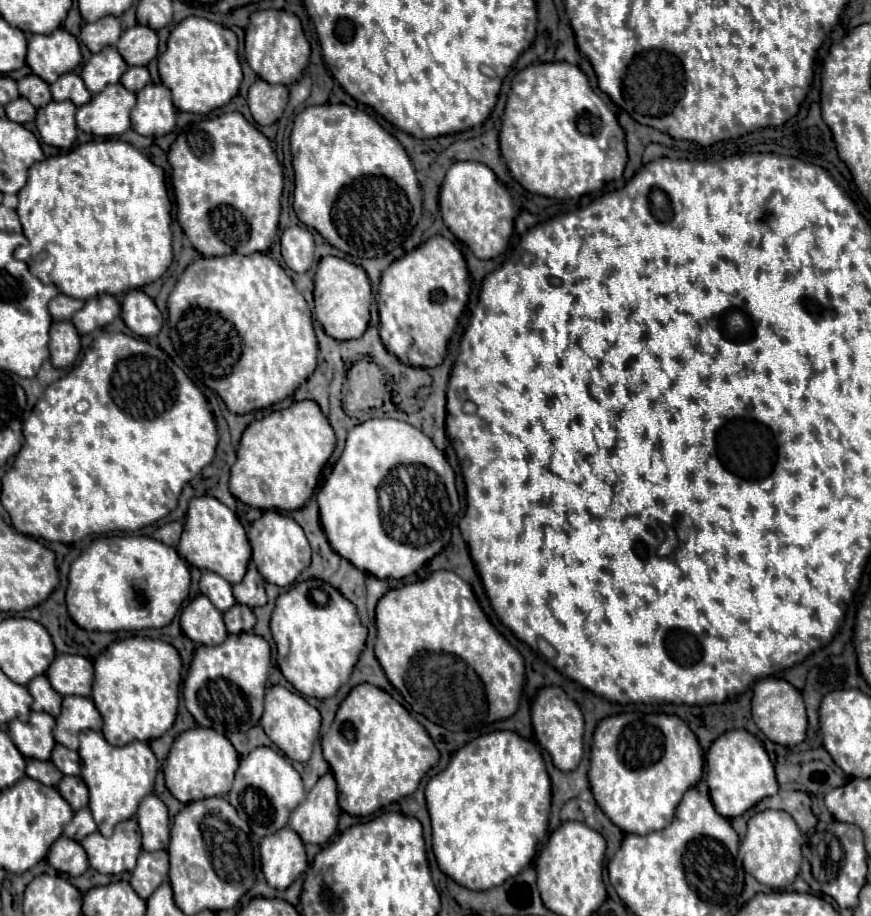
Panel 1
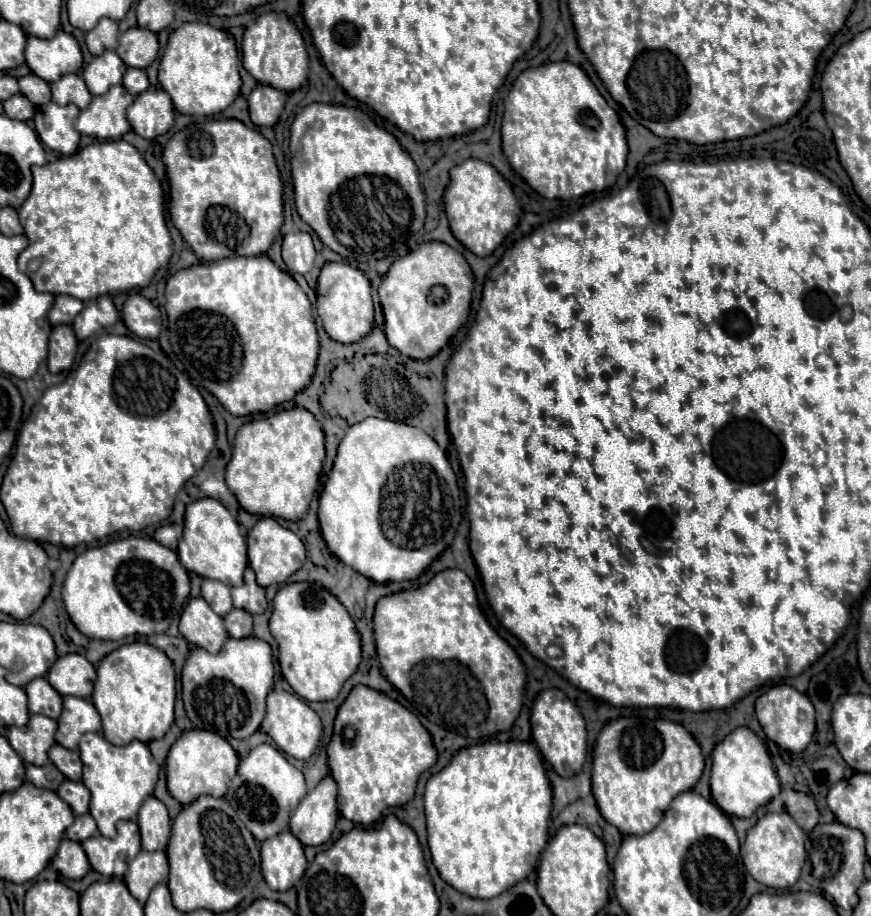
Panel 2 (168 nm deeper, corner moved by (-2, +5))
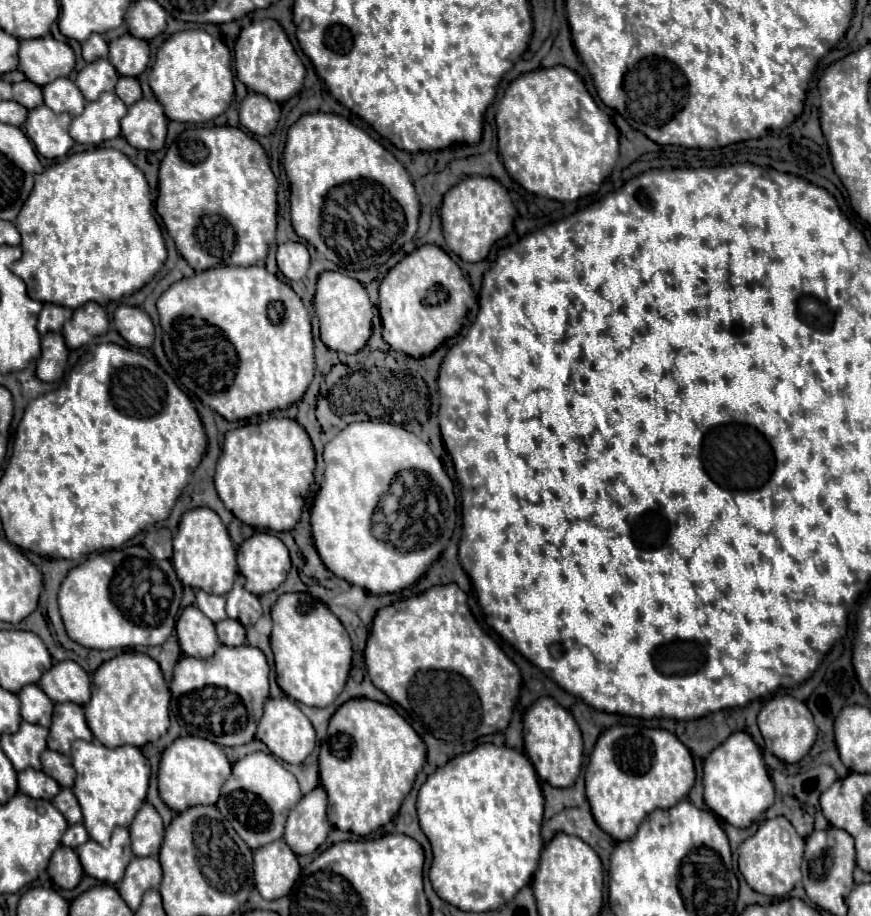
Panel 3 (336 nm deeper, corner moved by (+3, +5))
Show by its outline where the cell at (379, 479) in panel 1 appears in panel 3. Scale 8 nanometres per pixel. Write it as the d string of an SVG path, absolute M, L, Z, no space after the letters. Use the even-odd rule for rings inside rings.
M371 420L343 428L325 444L323 458L327 466L325 480L311 508L313 540L323 564L335 576L371 594L399 592L417 582L427 566L437 560L455 530L453 484L441 460L413 432ZM403 470L413 472L419 484L413 492L407 492L409 496L403 496L405 506L397 502L397 510L389 518L389 510L381 502L395 474Z

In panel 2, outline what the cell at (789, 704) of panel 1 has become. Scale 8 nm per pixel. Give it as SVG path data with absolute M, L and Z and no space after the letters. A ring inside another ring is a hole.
M786 684L772 686L766 694L762 694L756 700L756 716L758 716L760 726L764 728L766 736L788 752L804 752L816 730L812 702L808 700L806 694L802 694L796 688L786 686Z

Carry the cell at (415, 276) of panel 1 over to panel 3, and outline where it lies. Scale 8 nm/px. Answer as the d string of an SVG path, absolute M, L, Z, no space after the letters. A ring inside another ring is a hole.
M435 244L419 246L395 264L379 286L383 340L413 358L429 356L443 344L443 340L461 330L461 322L469 310L465 302L469 296L471 284L449 254Z

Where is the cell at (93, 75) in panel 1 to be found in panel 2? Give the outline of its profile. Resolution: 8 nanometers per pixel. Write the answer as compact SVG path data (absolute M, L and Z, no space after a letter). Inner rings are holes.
M106 50L102 56L96 56L86 68L84 68L84 82L90 88L94 96L106 94L110 86L120 84L122 76L126 72L126 64L122 64L120 56L116 52Z

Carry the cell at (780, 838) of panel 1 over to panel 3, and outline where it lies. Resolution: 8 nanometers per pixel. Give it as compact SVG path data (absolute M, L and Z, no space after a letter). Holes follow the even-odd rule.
M783 816L765 820L759 830L749 836L739 846L739 870L745 878L745 882L759 894L781 898L787 892L793 890L793 886L801 880L801 860L803 860L803 848L805 840L795 832L791 822Z

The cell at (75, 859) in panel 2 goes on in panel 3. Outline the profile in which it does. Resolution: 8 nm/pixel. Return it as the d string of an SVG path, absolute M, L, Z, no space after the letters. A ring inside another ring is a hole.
M59 846L51 856L47 874L53 878L53 882L59 888L65 888L65 890L75 888L83 876L83 868L81 868L81 862L75 850Z

